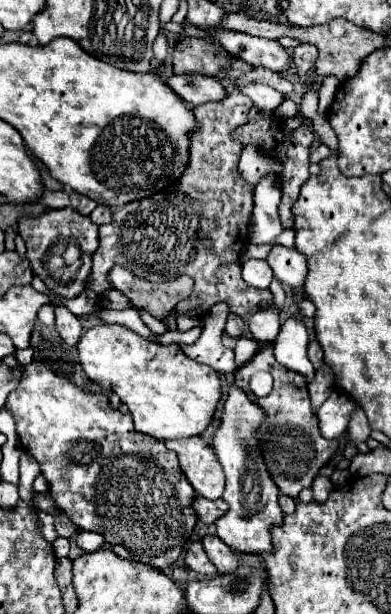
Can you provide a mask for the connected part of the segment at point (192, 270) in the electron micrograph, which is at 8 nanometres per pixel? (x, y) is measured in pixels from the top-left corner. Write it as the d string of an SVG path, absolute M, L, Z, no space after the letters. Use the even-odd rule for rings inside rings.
M254 67L240 75L234 81L234 87L226 95L226 101L210 101L206 105L198 105L194 109L194 117L200 123L198 129L190 133L190 161L178 181L168 187L168 191L154 193L154 197L146 197L142 201L132 201L130 205L118 207L112 213L112 223L100 227L100 247L92 255L92 279L86 283L88 289L92 289L96 295L104 295L112 289L108 281L108 273L114 265L122 265L124 269L130 269L136 277L142 277L152 283L166 283L170 277L188 275L194 279L194 291L188 299L180 301L176 309L166 317L166 327L170 331L176 331L176 317L188 315L194 319L204 319L216 303L224 301L232 313L238 313L240 317L248 317L248 313L256 313L262 303L272 301L272 293L264 289L256 289L248 285L242 279L240 273L240 255L244 247L248 245L248 225L252 215L252 185L244 181L244 177L238 171L238 159L242 145L232 137L232 133L248 123L248 113L252 111L252 99L240 91L240 87L250 83L264 83L274 89L278 89L284 97L292 93L292 83L286 81L280 73L274 73L270 69Z

